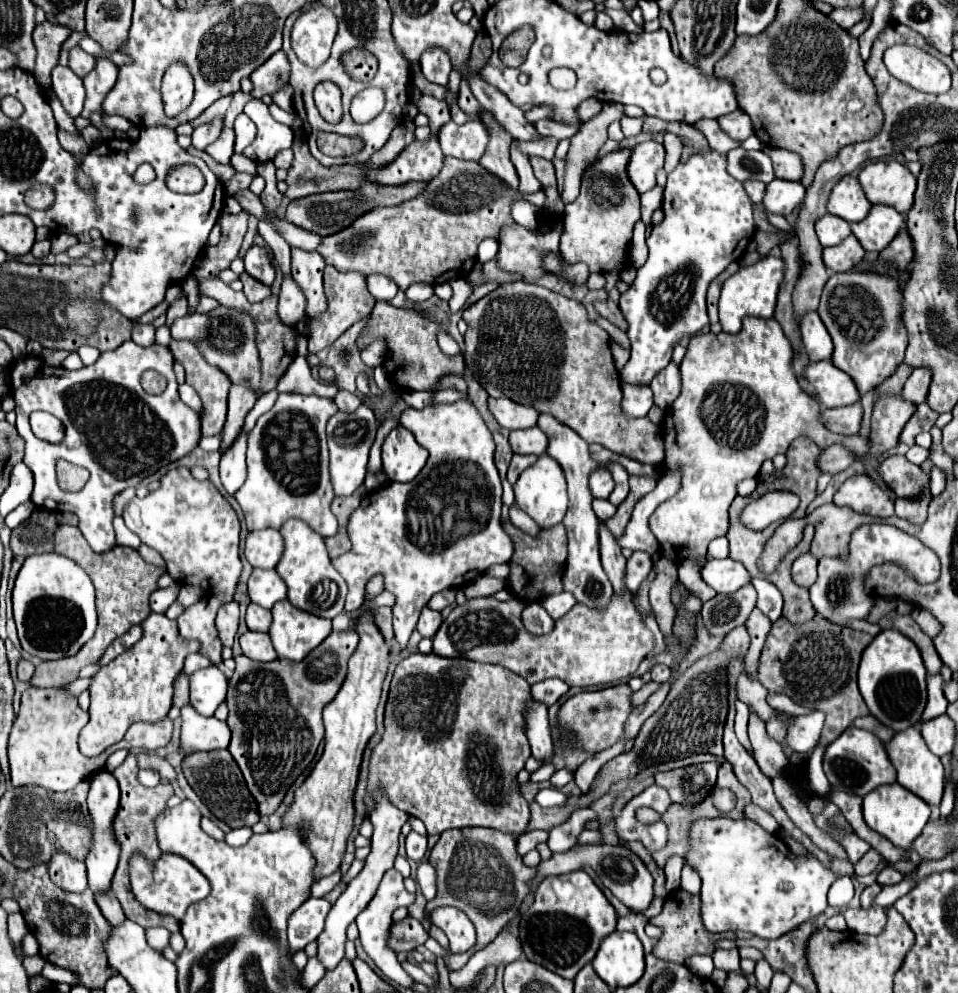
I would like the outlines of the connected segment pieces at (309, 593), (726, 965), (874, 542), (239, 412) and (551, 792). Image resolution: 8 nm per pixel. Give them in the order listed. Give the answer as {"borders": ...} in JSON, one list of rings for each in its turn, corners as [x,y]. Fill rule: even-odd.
{"borders":[[[[289,519],[281,527],[281,535],[285,539],[285,551],[275,569],[287,585],[287,599],[297,609],[309,611],[317,617],[329,617],[329,619],[337,617],[345,605],[347,585],[345,585],[343,577],[337,573],[337,569],[331,565],[323,537],[317,535],[309,525],[305,525],[299,519]],[[333,585],[335,585],[335,589],[331,589]]],[[[717,949],[713,953],[713,961],[715,961],[715,967],[717,969],[723,969],[727,973],[735,971],[735,973],[743,973],[740,965],[740,955],[737,949],[731,949],[731,951],[723,951],[723,949]]],[[[887,523],[861,525],[851,535],[847,561],[839,561],[839,559],[831,559],[831,557],[823,557],[823,561],[819,561],[819,577],[817,577],[815,585],[811,585],[811,603],[813,603],[815,611],[821,617],[825,617],[841,627],[845,627],[845,619],[849,619],[849,617],[865,619],[865,615],[873,607],[873,599],[869,595],[865,595],[865,591],[863,591],[863,577],[867,575],[867,571],[873,565],[883,565],[889,561],[905,567],[919,583],[933,583],[939,579],[939,569],[941,569],[939,559],[919,539],[915,539]]],[[[245,383],[231,385],[231,391],[229,391],[229,413],[227,413],[227,423],[223,427],[225,435],[223,435],[221,451],[225,451],[235,441],[235,437],[239,435],[241,425],[245,421],[245,415],[253,409],[255,401],[257,401],[257,395],[253,393],[253,389],[245,389]]],[[[541,789],[541,791],[537,793],[535,801],[537,801],[541,807],[553,807],[553,805],[561,807],[561,805],[565,805],[567,797],[565,797],[561,791],[557,791],[557,789]]]]}

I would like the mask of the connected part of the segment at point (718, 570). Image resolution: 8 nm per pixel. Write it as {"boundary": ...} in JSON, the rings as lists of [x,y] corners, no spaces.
{"boundary":[[[709,559],[701,569],[703,581],[713,587],[717,593],[733,593],[741,585],[747,585],[751,575],[749,571],[733,559]]]}

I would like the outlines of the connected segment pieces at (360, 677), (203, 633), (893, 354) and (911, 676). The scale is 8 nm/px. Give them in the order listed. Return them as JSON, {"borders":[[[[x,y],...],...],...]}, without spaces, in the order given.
{"borders":[[[[365,609],[363,613],[359,613],[359,617],[353,621],[353,629],[359,635],[359,645],[349,657],[347,677],[339,693],[323,709],[325,751],[315,763],[309,777],[301,783],[299,789],[295,789],[293,803],[283,815],[283,827],[301,825],[301,821],[309,823],[309,849],[313,849],[313,857],[317,861],[317,881],[341,867],[347,839],[353,831],[353,795],[359,779],[359,767],[363,751],[377,731],[375,709],[389,667],[389,647],[385,645],[385,639],[373,621],[373,609]]],[[[175,467],[173,471],[167,471],[161,477],[161,487],[157,491],[147,493],[143,499],[131,499],[123,509],[125,525],[141,537],[141,541],[155,551],[161,553],[161,557],[167,563],[167,573],[181,585],[193,585],[203,591],[203,597],[199,603],[189,605],[179,617],[179,635],[191,641],[199,641],[199,653],[205,655],[213,665],[219,665],[221,659],[221,641],[215,629],[215,615],[221,605],[229,603],[235,595],[235,587],[241,575],[241,561],[239,561],[239,519],[231,503],[219,493],[219,489],[213,485],[213,481],[205,479],[199,481],[191,475],[187,467]]],[[[877,271],[833,273],[825,283],[819,317],[825,323],[835,351],[833,365],[853,377],[859,395],[877,389],[903,363],[907,333],[901,317],[903,293],[897,279]]],[[[895,629],[881,631],[869,647],[863,651],[859,665],[859,691],[867,703],[869,713],[895,733],[915,727],[921,721],[927,687],[925,687],[925,665],[915,643]]]]}

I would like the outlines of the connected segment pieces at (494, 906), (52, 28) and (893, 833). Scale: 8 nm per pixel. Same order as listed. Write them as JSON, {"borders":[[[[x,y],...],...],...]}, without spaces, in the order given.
{"borders":[[[[483,827],[441,833],[441,839],[429,853],[429,863],[437,871],[437,895],[427,903],[427,913],[441,905],[463,911],[475,925],[481,941],[473,953],[487,947],[501,929],[519,915],[519,907],[531,893],[531,883],[537,877],[537,867],[527,867],[519,857],[513,835]]],[[[49,21],[39,23],[33,31],[33,41],[35,41],[35,47],[37,47],[37,65],[35,65],[33,77],[37,79],[37,83],[43,89],[47,89],[51,69],[59,63],[61,47],[63,47],[63,43],[67,41],[69,35],[71,35],[71,31],[67,27],[53,25]]],[[[891,783],[891,785],[881,785],[877,789],[873,789],[869,795],[863,797],[863,819],[865,823],[881,833],[883,837],[887,837],[893,845],[903,847],[907,851],[911,851],[910,860],[917,866],[921,864],[922,858],[913,850],[913,841],[921,835],[923,827],[929,821],[929,805],[917,797],[915,793],[911,793],[909,789],[901,787],[899,783]]]]}

